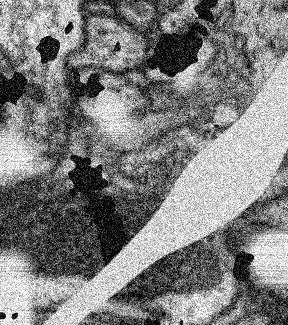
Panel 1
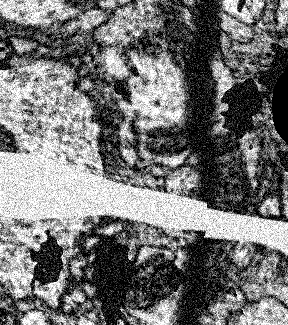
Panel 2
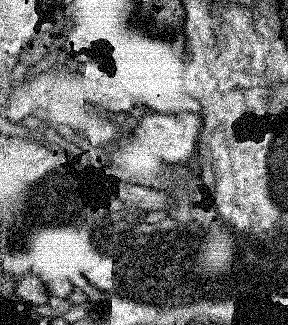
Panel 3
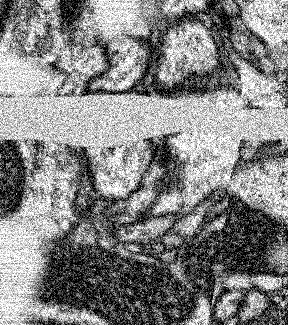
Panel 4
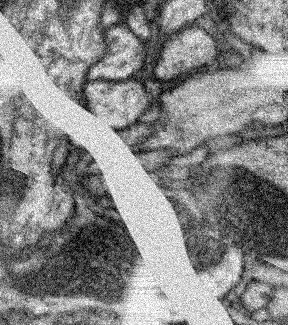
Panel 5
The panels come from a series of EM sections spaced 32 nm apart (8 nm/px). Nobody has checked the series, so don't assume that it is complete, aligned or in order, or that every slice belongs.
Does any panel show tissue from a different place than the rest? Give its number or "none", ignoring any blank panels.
2

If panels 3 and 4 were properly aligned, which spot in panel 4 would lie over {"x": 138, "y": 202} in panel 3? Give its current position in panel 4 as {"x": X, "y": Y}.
{"x": 151, "y": 235}

